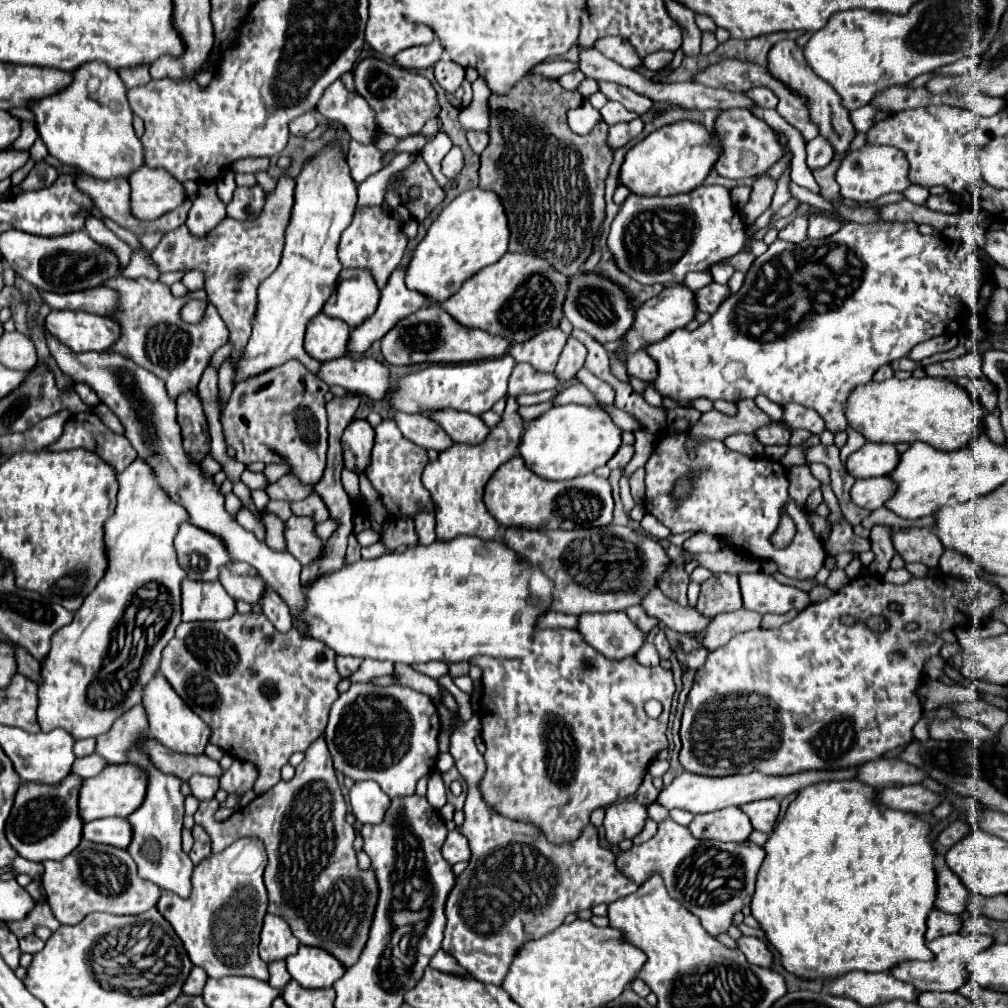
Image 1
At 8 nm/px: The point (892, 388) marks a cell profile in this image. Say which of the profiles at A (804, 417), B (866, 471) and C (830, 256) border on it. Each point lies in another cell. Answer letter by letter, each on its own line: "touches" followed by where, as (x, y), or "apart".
A: apart
B: touches (881, 442)
C: touches (848, 400)

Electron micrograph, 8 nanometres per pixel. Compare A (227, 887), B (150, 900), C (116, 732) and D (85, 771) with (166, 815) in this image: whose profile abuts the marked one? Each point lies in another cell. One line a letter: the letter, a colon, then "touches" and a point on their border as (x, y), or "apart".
A: touches (177, 893)
B: touches (138, 872)
C: touches (132, 742)
D: apart

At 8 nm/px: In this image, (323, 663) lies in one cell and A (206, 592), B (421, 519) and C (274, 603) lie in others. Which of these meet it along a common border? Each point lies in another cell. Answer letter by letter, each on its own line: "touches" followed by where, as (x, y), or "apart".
A: touches (209, 620)
B: apart
C: touches (273, 625)

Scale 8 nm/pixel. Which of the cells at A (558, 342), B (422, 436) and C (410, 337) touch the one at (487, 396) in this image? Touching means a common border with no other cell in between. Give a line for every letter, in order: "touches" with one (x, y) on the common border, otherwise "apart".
A: touches (513, 357)
B: touches (409, 412)
C: touches (468, 362)

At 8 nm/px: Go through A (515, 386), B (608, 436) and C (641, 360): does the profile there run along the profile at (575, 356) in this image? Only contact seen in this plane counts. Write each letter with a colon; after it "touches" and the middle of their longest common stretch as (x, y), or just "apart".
A: touches (557, 377)
B: apart
C: apart

